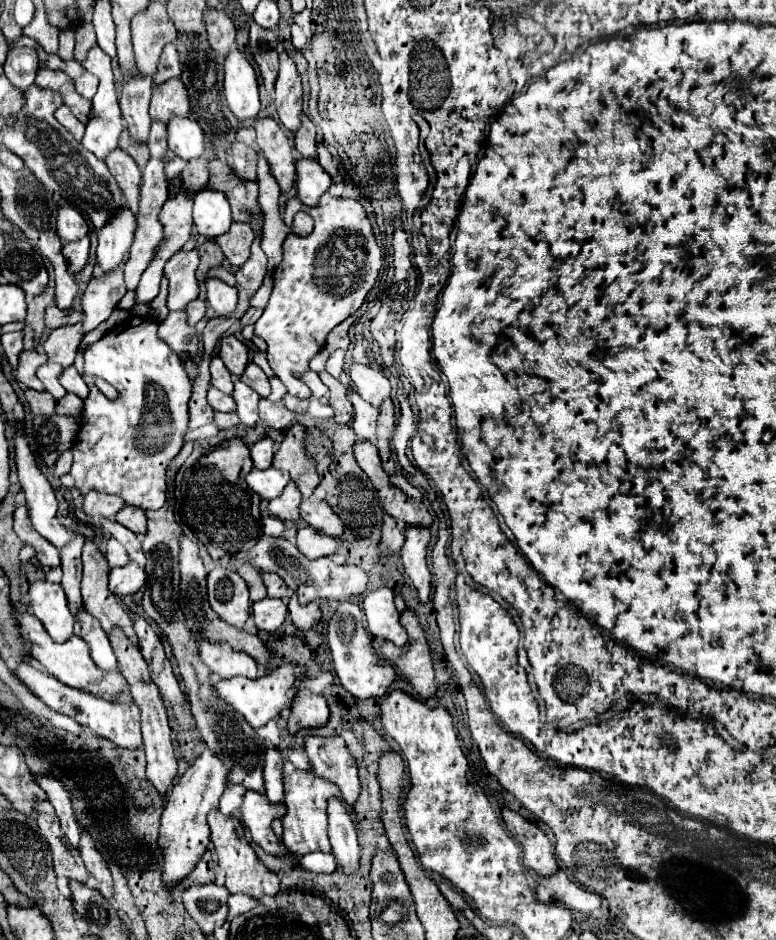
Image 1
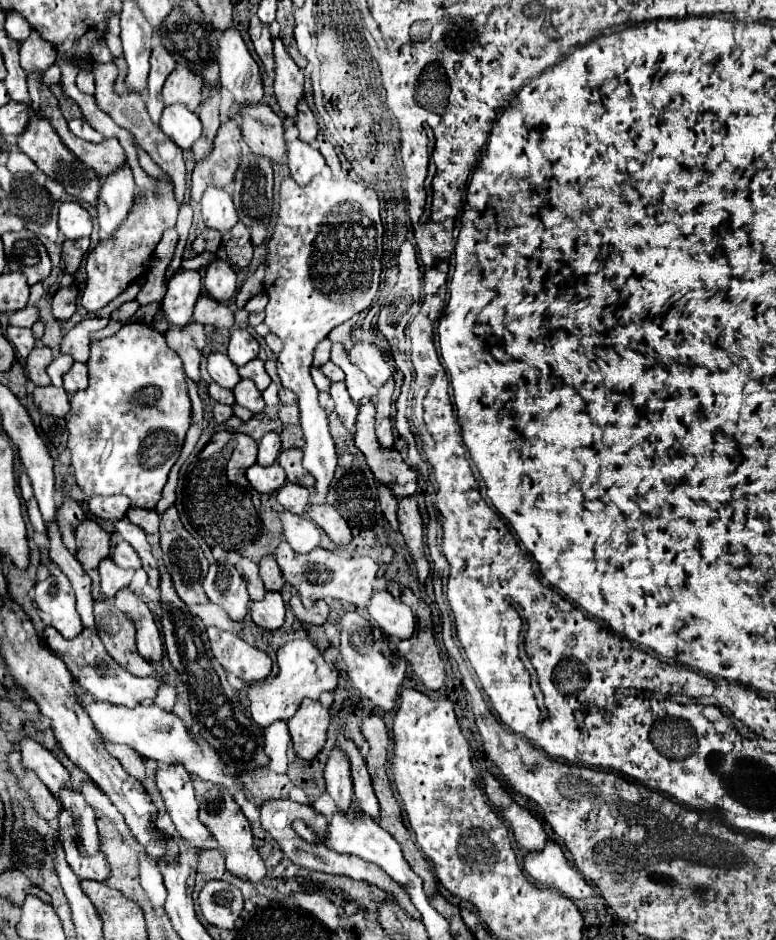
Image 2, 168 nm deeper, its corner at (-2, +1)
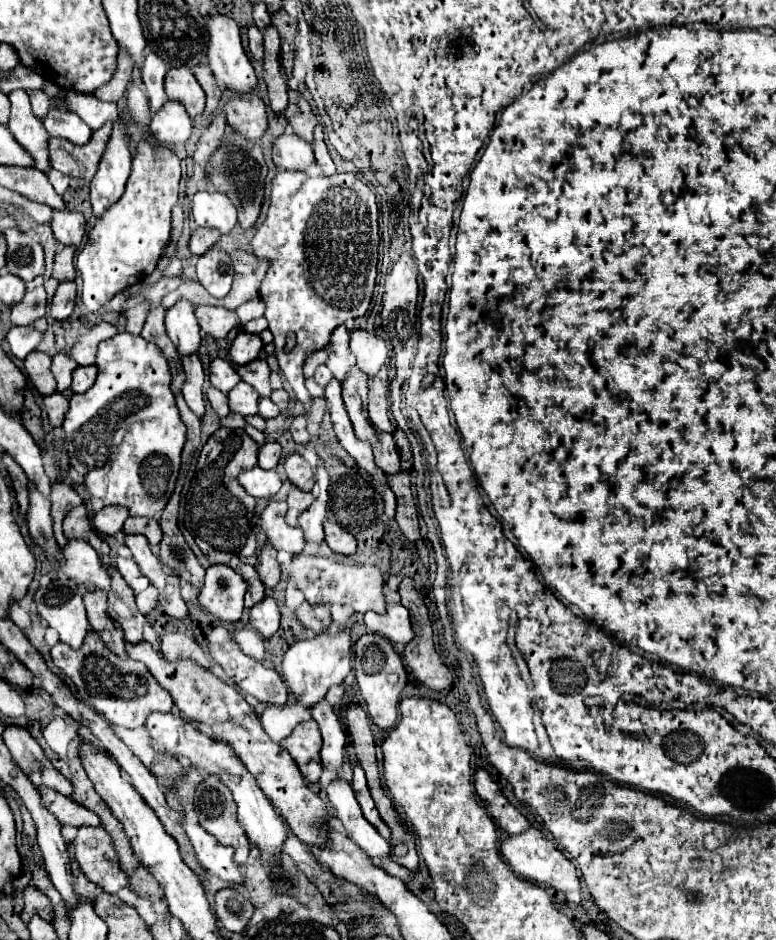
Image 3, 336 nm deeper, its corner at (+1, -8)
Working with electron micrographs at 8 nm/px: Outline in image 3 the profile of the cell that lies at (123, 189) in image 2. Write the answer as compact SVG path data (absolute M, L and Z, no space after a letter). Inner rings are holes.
M122 120L112 130L106 156L102 156L102 162L98 166L98 172L94 180L90 182L90 200L94 208L94 216L102 216L114 202L122 198L124 184L130 176L130 166L132 166L132 156L126 146L126 126Z

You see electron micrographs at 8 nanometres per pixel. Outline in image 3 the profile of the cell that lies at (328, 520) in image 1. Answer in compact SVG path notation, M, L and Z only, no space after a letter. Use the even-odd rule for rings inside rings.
M324 522L324 532L326 532L326 544L330 546L330 550L338 552L338 554L354 554L356 552L356 538L344 530L340 524L336 522Z

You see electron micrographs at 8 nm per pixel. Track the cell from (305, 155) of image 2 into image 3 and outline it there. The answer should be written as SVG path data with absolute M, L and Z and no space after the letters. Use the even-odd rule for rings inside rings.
M284 134L274 140L272 146L272 162L278 170L294 170L306 172L316 160L312 154L312 146L298 138L296 134Z

